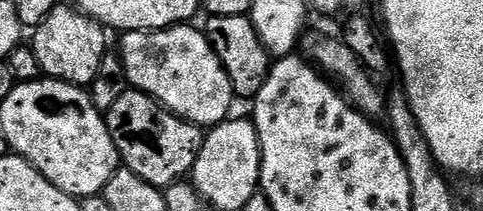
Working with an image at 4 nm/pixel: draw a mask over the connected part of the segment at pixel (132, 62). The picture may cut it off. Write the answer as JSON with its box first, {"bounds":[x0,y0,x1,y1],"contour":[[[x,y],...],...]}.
{"bounds":[120,24,236,128],"contour":[[[183,24],[171,26],[168,30],[131,30],[123,33],[122,50],[120,57],[122,67],[126,73],[126,81],[131,87],[147,94],[149,98],[155,98],[161,106],[165,106],[172,114],[186,122],[192,122],[195,126],[209,128],[225,122],[231,117],[230,105],[236,102],[234,89],[212,48],[212,44],[206,39],[201,29],[193,30],[193,25]]]}

